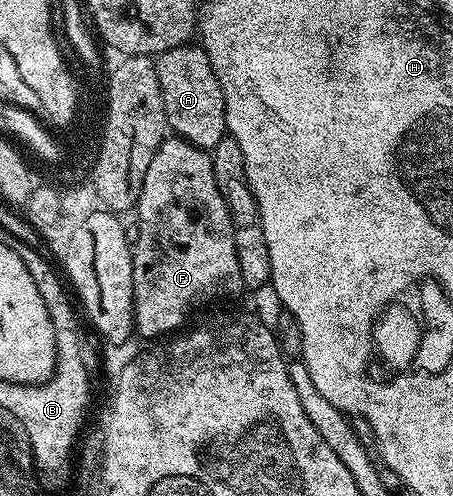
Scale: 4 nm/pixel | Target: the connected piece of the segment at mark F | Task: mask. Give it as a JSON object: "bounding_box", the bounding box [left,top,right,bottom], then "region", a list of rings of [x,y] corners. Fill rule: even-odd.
{"bounding_box":[132,137,245,340],"region":[[[165,137],[154,152],[146,170],[146,185],[141,190],[134,214],[140,217],[140,239],[132,246],[132,279],[134,280],[134,312],[137,335],[160,340],[185,325],[188,314],[215,298],[232,298],[245,289],[242,272],[238,272],[238,256],[234,248],[234,228],[222,192],[214,180],[212,155],[199,150],[184,138]]]}

